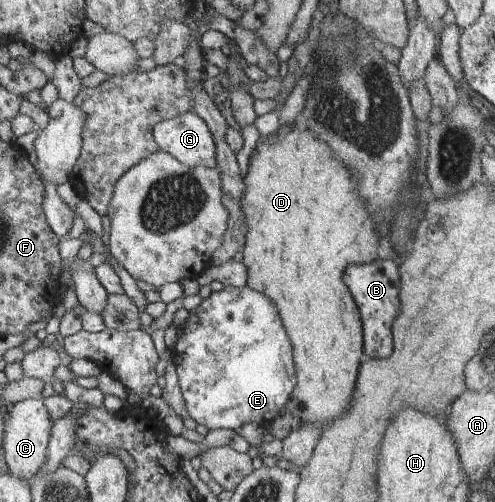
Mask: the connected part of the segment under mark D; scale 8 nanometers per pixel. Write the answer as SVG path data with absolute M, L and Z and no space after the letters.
M296 123L292 124L292 126L284 125L276 132L260 138L249 158L248 173L243 178L243 181L245 191L240 201L248 227L243 250L243 263L247 268L247 285L258 292L263 292L266 296L270 296L274 304L276 304L279 315L283 320L285 331L291 340L297 374L297 383L292 391L291 399L285 404L285 411L267 425L266 431L270 432L274 439L283 439L288 436L289 432L292 432L292 430L298 427L302 427L306 423L316 423L320 426L321 430L325 430L334 422L336 417L343 415L343 412L347 411L351 403L351 398L353 397L358 371L361 367L360 356L364 352L361 314L357 304L354 302L352 293L346 284L344 284L344 268L348 264L369 263L378 258L378 245L380 244L381 234L377 231L373 214L370 214L366 210L364 200L360 200L360 196L356 192L356 180L354 180L354 176L348 172L348 168L344 164L340 164L340 160L336 160L332 156L332 150L328 148L328 144L322 142L320 137L313 135L313 132L309 131L309 128L305 125L297 125Z

